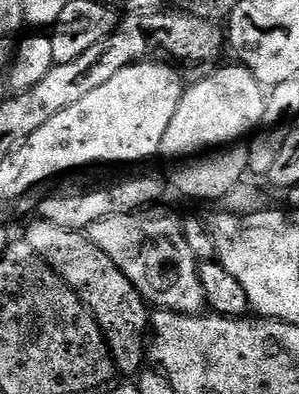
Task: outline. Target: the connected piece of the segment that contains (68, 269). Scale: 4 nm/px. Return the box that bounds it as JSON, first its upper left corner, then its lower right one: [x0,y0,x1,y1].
[23,218,151,375]

